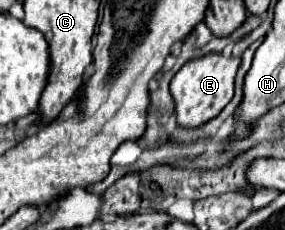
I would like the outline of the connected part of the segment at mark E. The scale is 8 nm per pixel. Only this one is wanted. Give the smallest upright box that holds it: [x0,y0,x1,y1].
[170,53,240,127]

